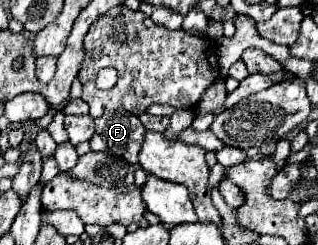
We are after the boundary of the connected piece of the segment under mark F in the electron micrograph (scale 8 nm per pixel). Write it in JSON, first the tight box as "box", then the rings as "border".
{"box":[89,110,145,164],"border":[[[125,110],[105,112],[95,120],[95,136],[89,140],[93,152],[107,152],[137,164],[145,128],[139,118]]]}

